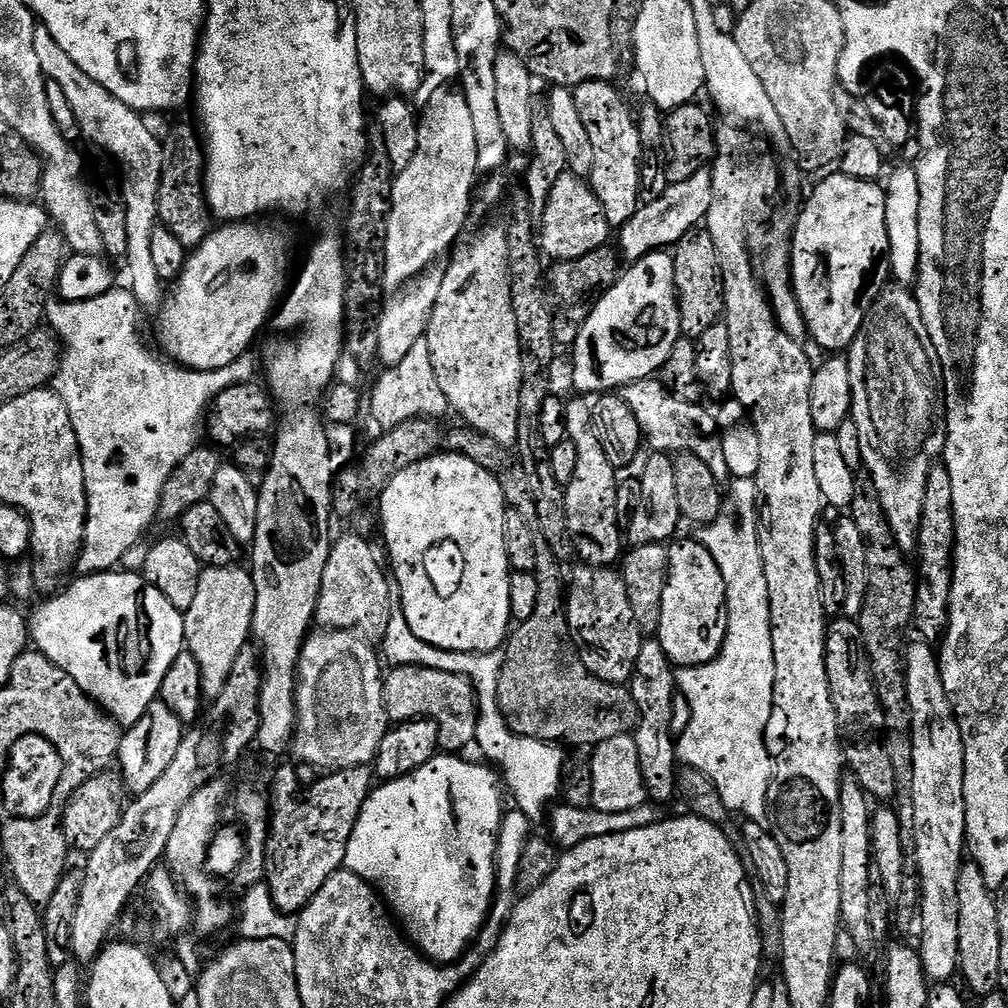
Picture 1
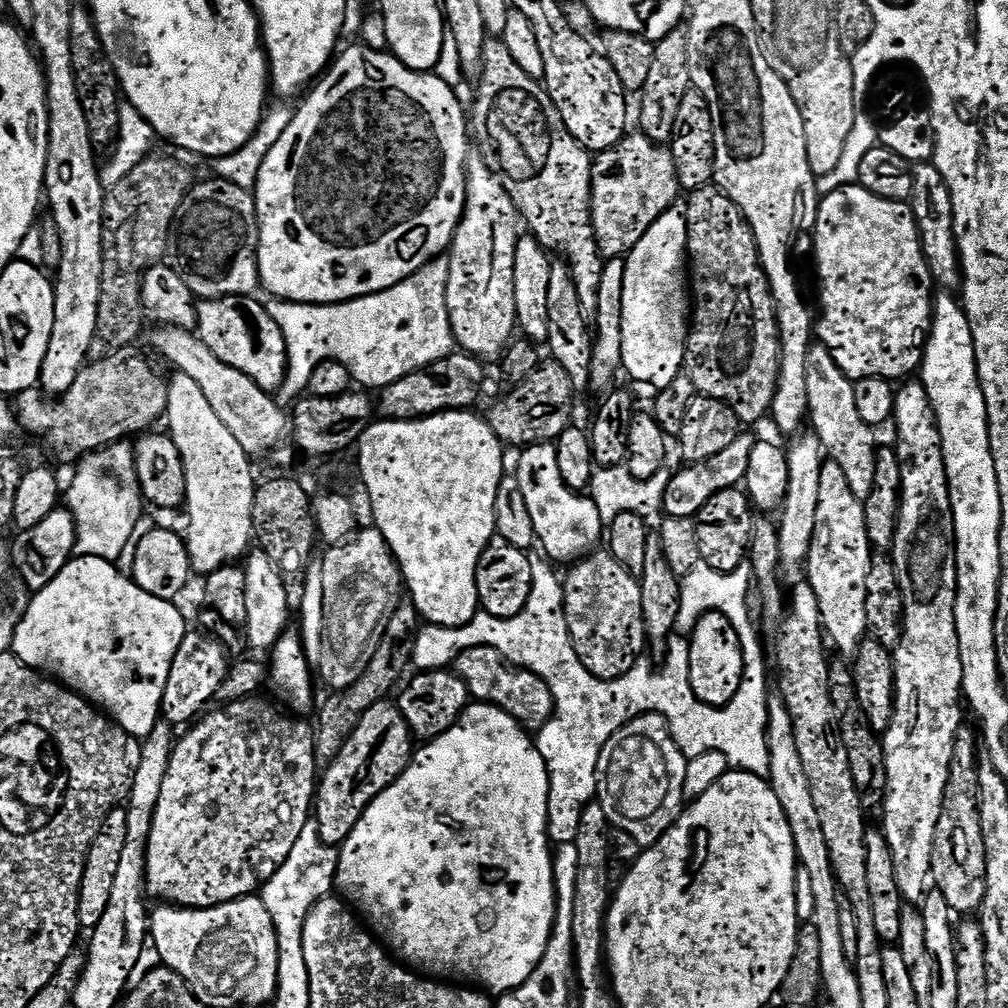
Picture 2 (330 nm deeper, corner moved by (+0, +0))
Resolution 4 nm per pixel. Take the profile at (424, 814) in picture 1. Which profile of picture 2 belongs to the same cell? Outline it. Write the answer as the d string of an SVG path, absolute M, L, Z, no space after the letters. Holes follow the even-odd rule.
M469 703L452 728L440 737L421 743L413 751L412 760L406 770L386 790L382 790L382 794L378 794L374 802L370 802L358 826L354 826L354 830L344 839L339 849L335 887L348 904L356 900L356 904L364 908L368 916L372 916L370 924L376 924L375 935L382 941L384 948L395 953L405 965L411 966L417 973L437 982L475 986L492 994L513 992L515 988L521 988L532 971L540 965L540 959L544 956L548 940L552 936L552 925L556 922L554 852L548 837L547 804L548 771L546 762L537 753L533 737L524 731L523 726L513 716L506 714L506 710L493 704Z

